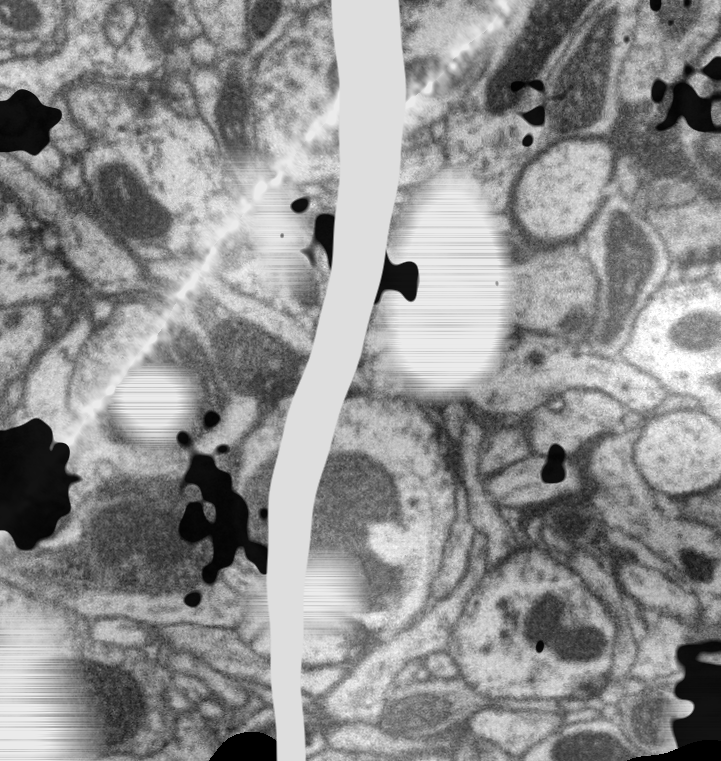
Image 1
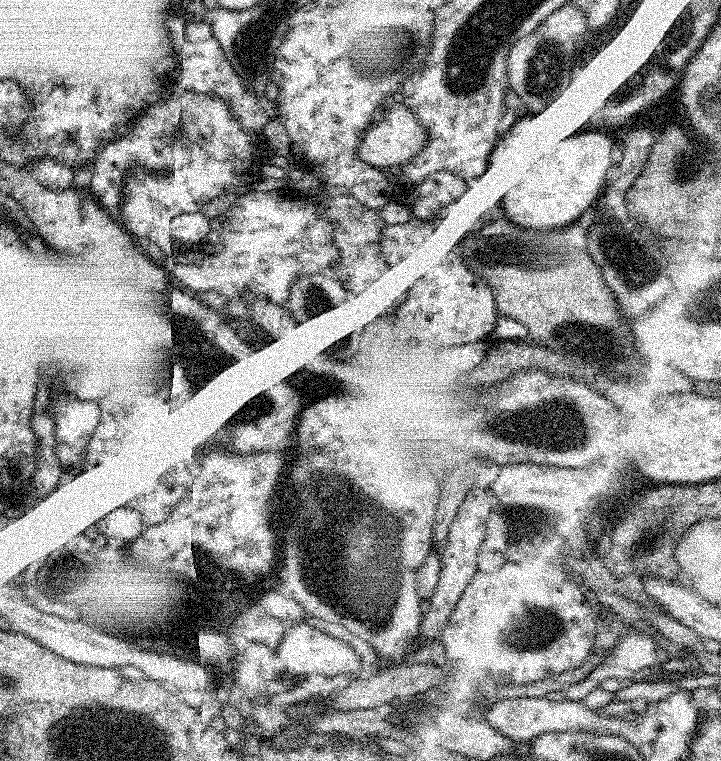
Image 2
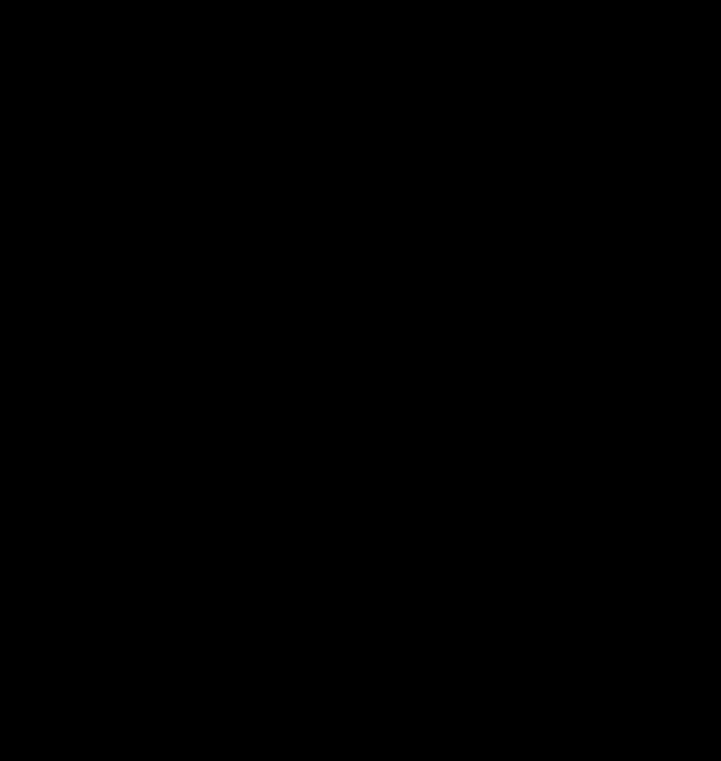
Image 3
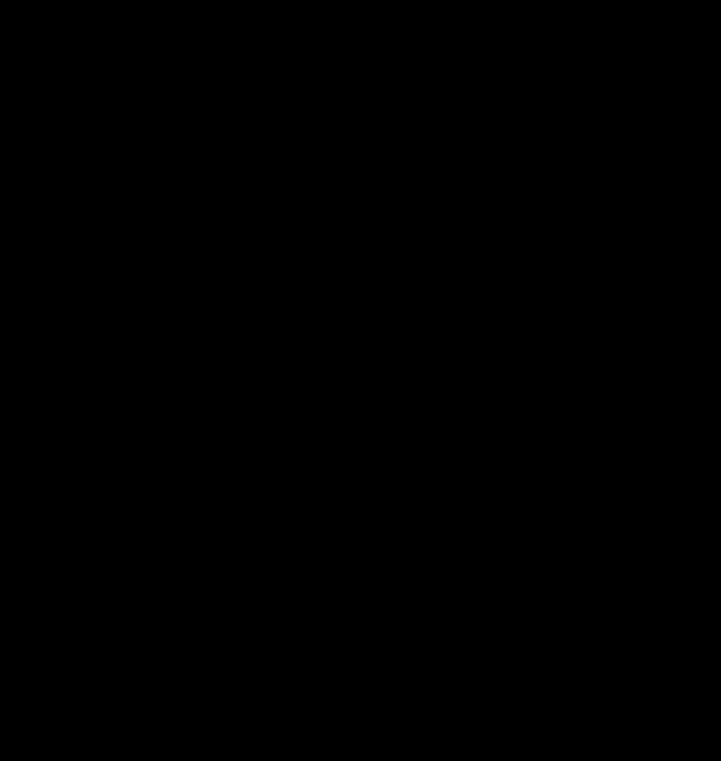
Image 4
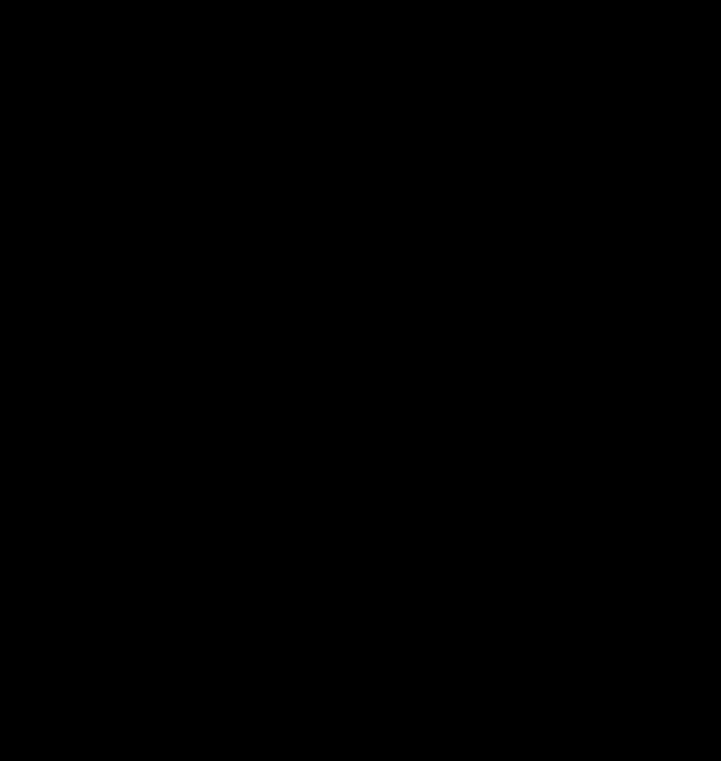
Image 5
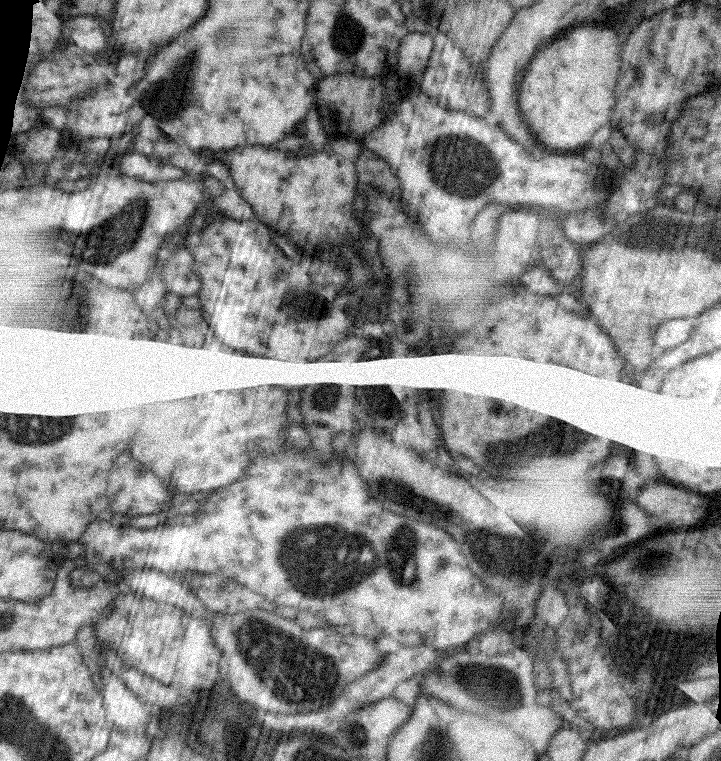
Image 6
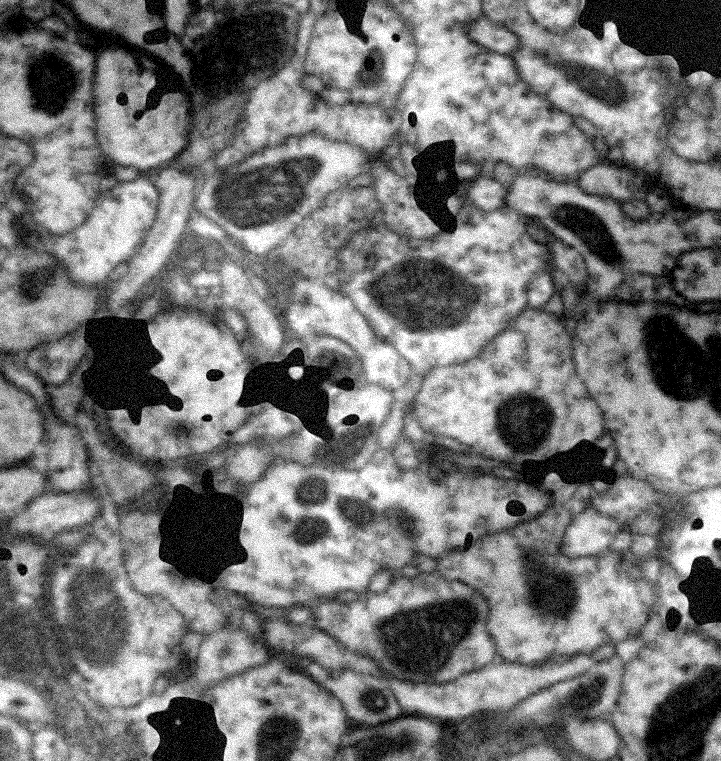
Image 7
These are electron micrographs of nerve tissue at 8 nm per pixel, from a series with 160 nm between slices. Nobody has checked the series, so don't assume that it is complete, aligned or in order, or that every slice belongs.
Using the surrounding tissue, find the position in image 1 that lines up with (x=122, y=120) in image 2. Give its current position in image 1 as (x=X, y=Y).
(x=116, y=115)

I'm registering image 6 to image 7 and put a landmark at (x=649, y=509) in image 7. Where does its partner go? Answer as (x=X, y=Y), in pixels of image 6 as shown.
(x=78, y=544)

